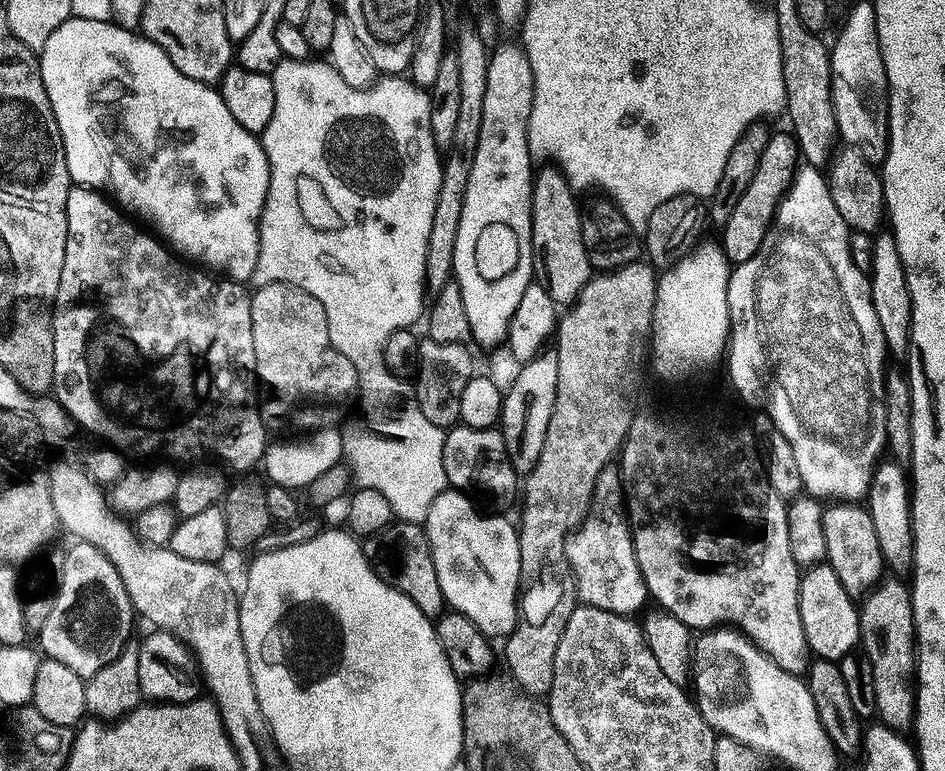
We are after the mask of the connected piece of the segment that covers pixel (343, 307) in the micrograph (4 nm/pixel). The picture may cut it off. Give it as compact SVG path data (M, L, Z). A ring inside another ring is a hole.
M283 59L271 74L274 82L274 118L265 130L262 143L266 150L266 158L270 162L270 190L266 198L264 213L260 219L260 257L258 270L254 270L251 283L256 288L265 288L271 284L289 284L298 286L298 290L306 290L318 302L322 302L322 310L326 310L326 322L330 326L330 342L350 362L354 362L354 370L358 370L360 392L364 396L364 417L349 426L344 436L346 464L351 469L355 483L360 488L378 490L394 506L396 520L405 524L423 524L428 521L430 506L442 495L449 491L450 485L446 478L444 458L445 429L434 426L426 414L416 405L410 395L410 388L405 381L399 380L384 361L386 342L394 338L394 334L411 329L412 324L421 323L426 312L426 254L430 246L430 230L434 230L434 210L438 210L438 194L442 190L444 165L441 153L438 151L435 136L431 128L432 97L423 88L417 87L408 78L384 78L371 88L355 88L347 84L333 68L331 63L314 64L309 60Z

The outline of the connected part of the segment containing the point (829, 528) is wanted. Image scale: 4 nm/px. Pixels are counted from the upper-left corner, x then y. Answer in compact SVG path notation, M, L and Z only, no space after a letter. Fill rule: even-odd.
M836 502L824 509L826 522L827 563L832 565L838 582L846 586L846 594L854 598L863 598L872 591L874 585L885 575L886 567L882 549L878 544L874 519L867 507L856 502Z

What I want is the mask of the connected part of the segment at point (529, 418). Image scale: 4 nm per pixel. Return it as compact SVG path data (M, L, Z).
M545 350L519 369L512 389L504 397L504 413L500 424L506 438L506 450L510 450L510 462L517 476L526 478L538 466L542 449L546 447L546 434L550 430L550 418L554 418L554 406L558 402L558 358L555 351Z

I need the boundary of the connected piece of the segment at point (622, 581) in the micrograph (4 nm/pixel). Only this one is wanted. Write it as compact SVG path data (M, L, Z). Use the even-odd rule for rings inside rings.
M609 466L602 474L602 478L598 478L592 508L583 524L569 536L567 544L564 545L564 557L568 559L568 567L572 579L576 582L576 595L581 605L632 618L637 615L635 612L643 608L644 603L649 603L648 587L642 578L636 558L636 547L632 541L632 526L626 511L624 481L617 469L615 472L615 467Z

